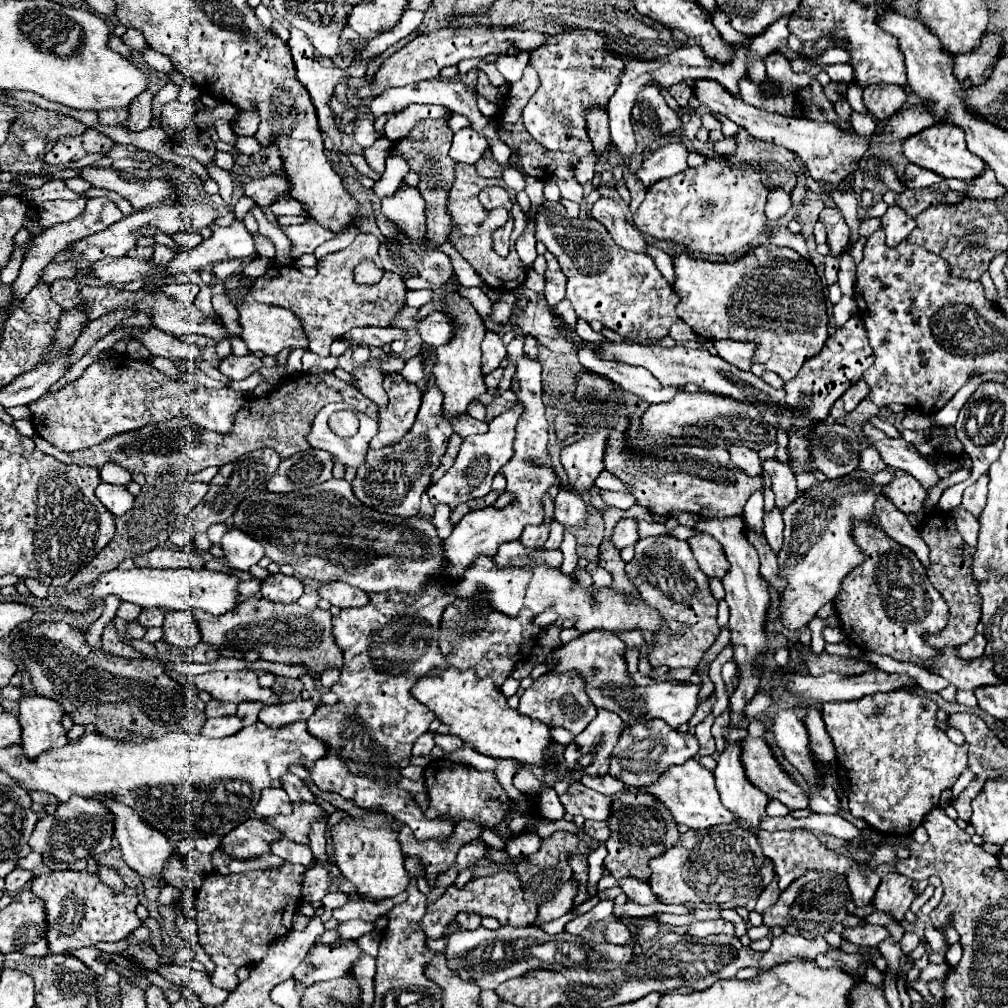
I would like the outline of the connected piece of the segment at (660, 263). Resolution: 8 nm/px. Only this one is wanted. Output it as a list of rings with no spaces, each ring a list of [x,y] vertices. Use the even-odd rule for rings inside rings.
[[[652,246],[650,256],[654,258],[654,262],[656,262],[658,270],[666,276],[666,280],[670,280],[670,284],[674,284],[676,274],[674,274],[674,262],[672,262],[672,256],[668,256],[666,252],[662,252],[662,250],[660,250],[660,248],[656,248],[656,246]]]

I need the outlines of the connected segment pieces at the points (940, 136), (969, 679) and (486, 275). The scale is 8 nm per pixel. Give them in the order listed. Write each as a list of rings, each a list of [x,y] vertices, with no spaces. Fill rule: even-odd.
[[[940,122],[940,124],[934,124],[930,128],[924,128],[916,136],[910,136],[908,140],[904,140],[904,154],[912,164],[928,168],[928,170],[932,170],[944,178],[972,180],[986,170],[986,162],[980,160],[978,156],[974,156],[966,148],[964,130],[954,126],[954,124],[948,124],[948,122]]]
[[[944,648],[944,656],[940,656],[936,664],[928,664],[926,668],[934,668],[958,690],[974,690],[976,686],[1000,682],[994,674],[992,660],[988,660],[986,656],[976,660],[962,660],[956,656],[954,648]]]
[[[456,164],[456,180],[450,188],[450,194],[448,194],[448,212],[452,216],[452,232],[450,232],[450,242],[456,246],[456,250],[462,254],[462,258],[476,270],[476,274],[484,280],[484,284],[488,288],[496,288],[500,292],[510,292],[510,290],[516,290],[524,278],[526,278],[526,270],[520,262],[520,258],[516,256],[516,250],[514,250],[514,244],[516,240],[522,236],[522,232],[526,230],[528,226],[528,218],[526,214],[522,212],[522,208],[518,206],[516,200],[512,200],[512,214],[514,214],[514,232],[512,232],[512,240],[510,240],[510,256],[502,258],[494,252],[494,246],[492,246],[492,234],[496,232],[496,228],[500,228],[502,224],[505,224],[508,220],[509,213],[505,208],[499,207],[494,210],[486,210],[480,200],[478,200],[478,192],[486,186],[502,186],[506,188],[504,180],[502,178],[482,178],[474,172],[474,166],[472,164]]]

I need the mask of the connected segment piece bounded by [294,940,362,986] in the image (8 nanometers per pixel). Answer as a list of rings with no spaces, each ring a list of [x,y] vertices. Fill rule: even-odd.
[[[338,940],[334,944],[316,944],[310,948],[306,960],[294,970],[294,978],[304,982],[306,986],[320,980],[334,980],[348,972],[352,972],[354,962],[360,958],[358,940]],[[304,964],[316,964],[316,972],[308,972],[304,976]]]

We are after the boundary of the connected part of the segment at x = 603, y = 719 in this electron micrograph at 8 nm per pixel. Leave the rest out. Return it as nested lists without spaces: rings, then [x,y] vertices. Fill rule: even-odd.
[[[598,712],[598,716],[588,724],[588,728],[566,746],[564,756],[568,768],[572,772],[582,770],[590,776],[606,774],[610,766],[610,756],[624,728],[626,726],[622,724],[620,716],[616,716],[614,712]],[[588,752],[594,752],[594,762],[586,768],[578,768],[578,760]]]

